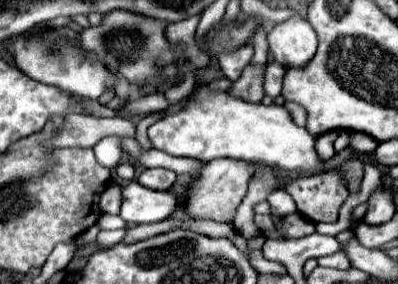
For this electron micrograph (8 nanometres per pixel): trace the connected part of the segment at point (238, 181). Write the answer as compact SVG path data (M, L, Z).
M214 158L204 164L198 176L190 184L190 194L186 196L186 212L192 220L214 220L214 222L234 222L236 208L246 196L246 186L256 172L256 164L234 158Z

